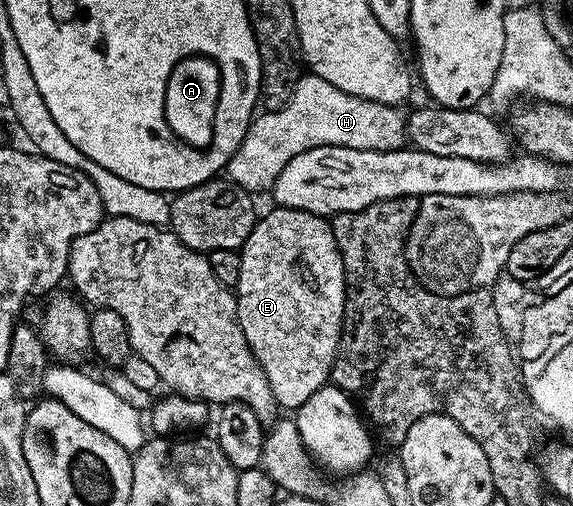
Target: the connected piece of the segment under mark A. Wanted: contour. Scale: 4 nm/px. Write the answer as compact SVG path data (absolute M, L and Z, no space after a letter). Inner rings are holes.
M192 52L189 56L179 54L177 64L171 65L170 78L165 79L165 96L161 96L161 100L169 100L169 136L177 132L177 136L181 136L181 145L197 156L209 155L215 150L213 120L217 112L223 110L223 92L220 87L225 84L217 64L217 56L205 56L205 52ZM173 120L177 120L177 124L185 124L185 128L173 128Z

